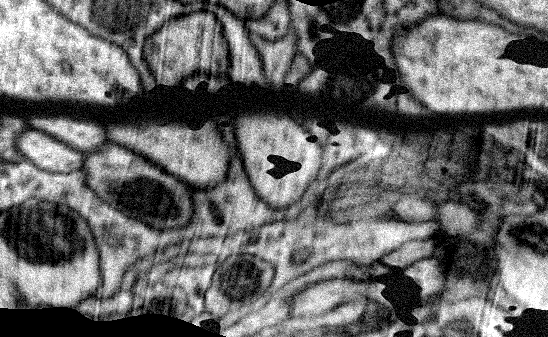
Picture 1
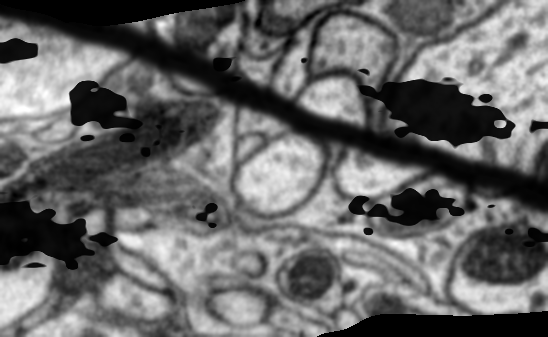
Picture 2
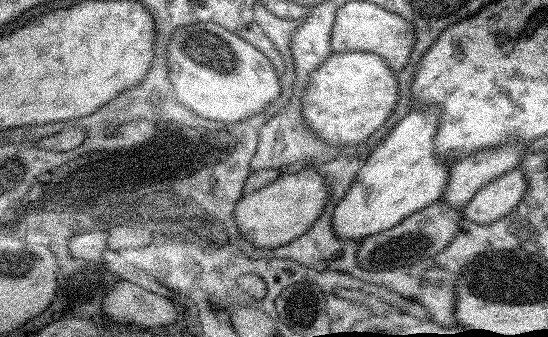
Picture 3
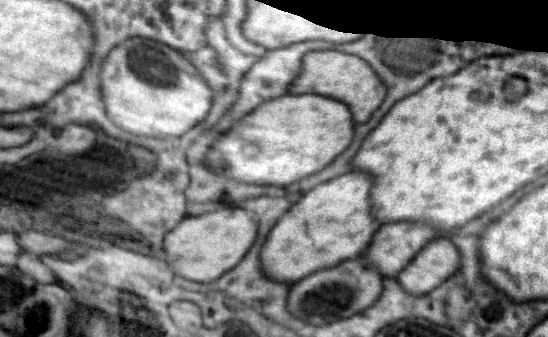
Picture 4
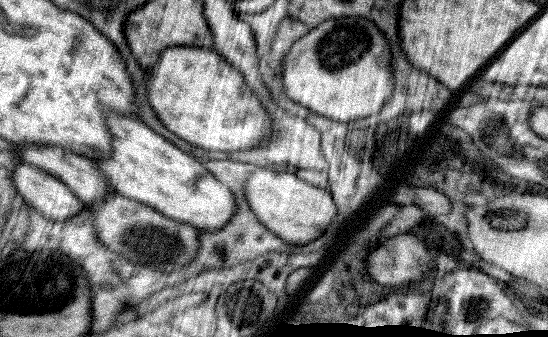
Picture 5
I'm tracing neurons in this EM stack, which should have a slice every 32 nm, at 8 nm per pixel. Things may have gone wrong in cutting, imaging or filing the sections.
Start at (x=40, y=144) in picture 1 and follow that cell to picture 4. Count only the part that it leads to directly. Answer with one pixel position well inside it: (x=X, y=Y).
(x=442, y=259)

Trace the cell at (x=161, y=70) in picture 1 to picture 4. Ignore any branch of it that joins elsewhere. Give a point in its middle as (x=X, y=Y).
(x=343, y=76)

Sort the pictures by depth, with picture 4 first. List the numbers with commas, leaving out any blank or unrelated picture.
4, 5, 3, 2, 1

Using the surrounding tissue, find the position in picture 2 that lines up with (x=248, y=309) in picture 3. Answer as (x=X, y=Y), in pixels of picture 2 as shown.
(x=243, y=291)

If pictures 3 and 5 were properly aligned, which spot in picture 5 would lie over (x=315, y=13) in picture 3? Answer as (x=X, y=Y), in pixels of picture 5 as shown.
(x=219, y=6)

